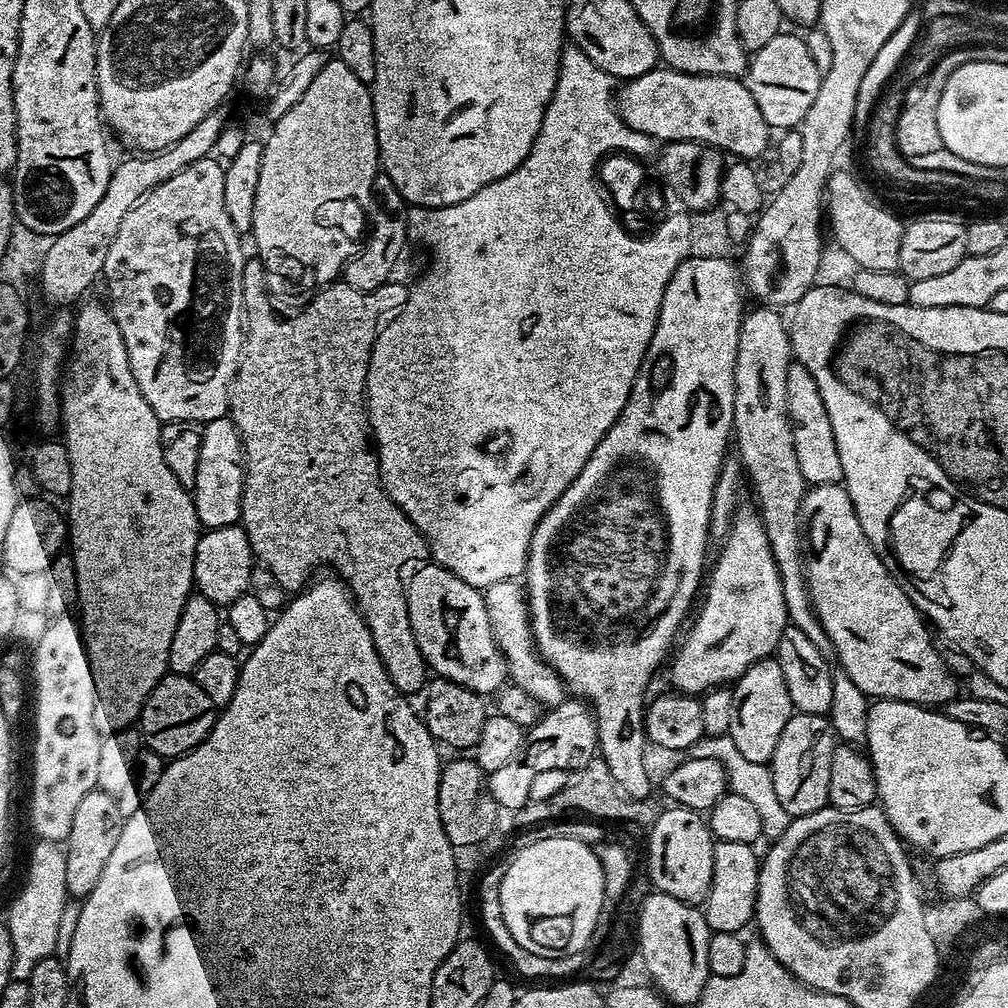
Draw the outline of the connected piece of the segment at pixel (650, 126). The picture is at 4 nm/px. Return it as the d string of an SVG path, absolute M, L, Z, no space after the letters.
M657 66L650 69L646 74L635 76L632 80L627 81L623 85L624 89L619 89L618 95L615 97L614 103L617 112L620 113L622 122L626 122L626 126L630 126L634 130L638 130L642 134L651 136L656 142L671 142L674 140L697 140L700 144L708 144L711 148L719 148L721 153L727 154L732 158L739 158L744 162L755 161L755 156L760 156L768 148L768 134L770 134L770 127L764 121L762 110L759 109L758 104L754 100L754 94L748 89L747 83L743 79L734 76L691 76L685 72L679 72L667 66Z

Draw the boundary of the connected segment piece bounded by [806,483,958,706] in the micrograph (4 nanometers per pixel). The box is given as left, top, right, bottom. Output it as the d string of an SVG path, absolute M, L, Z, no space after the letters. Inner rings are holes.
M843 483L838 484L817 484L807 493L806 508L812 517L807 517L806 520L806 544L810 549L810 565L808 568L808 575L812 578L812 596L816 599L816 608L820 611L819 619L822 621L822 627L828 633L828 638L831 640L835 653L838 655L839 661L848 667L850 675L856 679L856 684L871 698L879 698L882 700L901 700L902 702L910 702L911 704L922 704L925 706L944 706L949 700L957 699L958 692L956 692L956 676L948 669L948 664L944 661L942 653L936 649L936 644L932 641L932 636L928 633L929 621L923 620L920 617L920 612L916 609L916 604L910 597L904 593L904 588L898 581L892 577L890 569L884 565L882 557L876 553L876 548L872 545L873 537L864 529L862 522L856 513L856 507L852 501L852 495L848 492L847 487Z

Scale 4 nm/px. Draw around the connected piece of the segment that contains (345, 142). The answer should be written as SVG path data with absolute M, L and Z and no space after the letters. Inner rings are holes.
M338 58L329 59L322 70L318 70L318 78L310 82L306 94L294 102L286 114L282 114L280 120L271 125L272 133L268 140L263 141L264 153L262 154L262 170L258 174L258 194L255 198L255 216L252 223L251 239L256 239L256 248L263 267L269 273L281 276L289 280L296 288L312 288L319 290L341 279L345 264L354 256L359 256L360 249L366 240L366 228L364 232L364 204L368 204L374 197L374 185L380 168L380 148L376 145L376 123L372 113L372 94L369 85L364 84L344 63Z

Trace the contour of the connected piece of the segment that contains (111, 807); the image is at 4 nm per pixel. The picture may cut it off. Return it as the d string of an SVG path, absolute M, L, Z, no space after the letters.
M99 790L82 798L82 803L74 813L74 826L62 848L66 858L66 886L69 897L86 897L90 890L94 890L94 886L98 886L98 878L102 878L102 869L106 867L106 861L118 842L118 834L122 834L126 819L126 812L120 809L120 803L117 797Z

